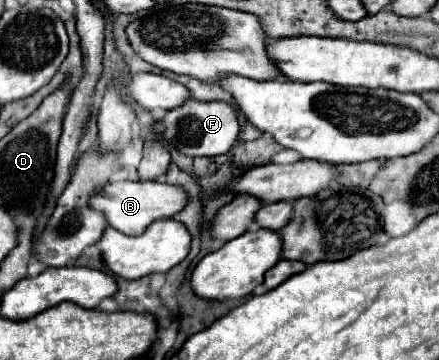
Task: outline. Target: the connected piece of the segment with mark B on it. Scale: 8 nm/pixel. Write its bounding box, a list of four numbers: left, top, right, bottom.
[91,181,187,235]

